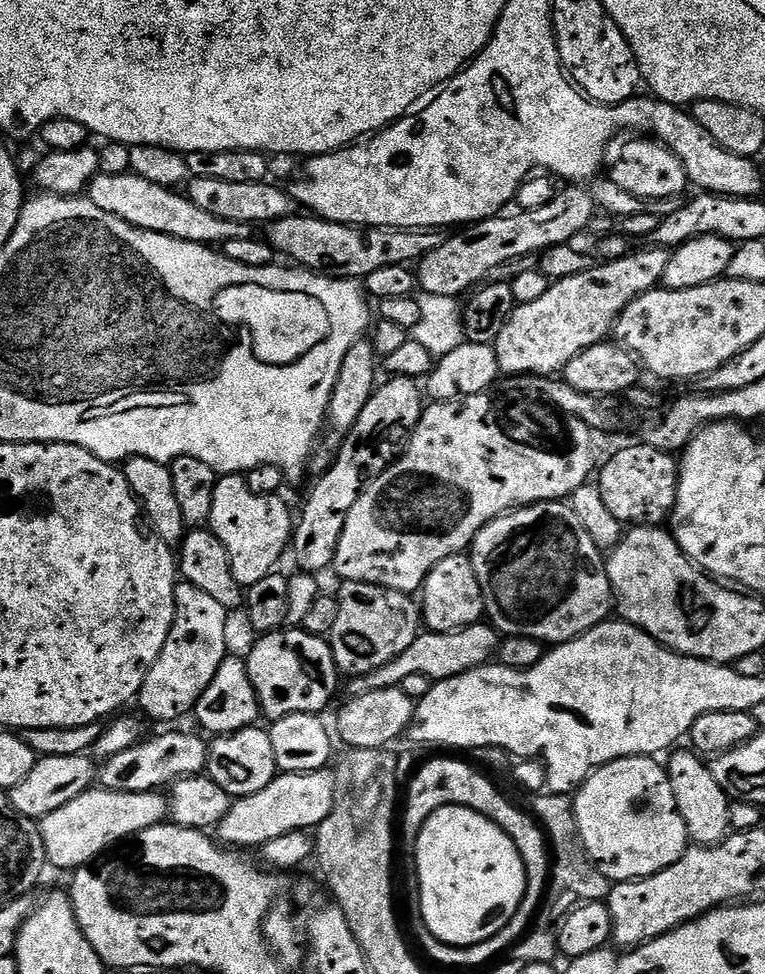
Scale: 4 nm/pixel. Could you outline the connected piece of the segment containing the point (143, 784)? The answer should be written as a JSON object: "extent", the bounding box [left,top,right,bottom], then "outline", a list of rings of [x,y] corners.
{"extent":[98,732,208,794],"outline":[[[164,732],[149,740],[148,737],[141,739],[130,750],[122,750],[122,754],[103,761],[98,770],[99,787],[105,792],[142,794],[167,789],[187,776],[201,775],[208,767],[208,744],[200,736],[192,732]]]}

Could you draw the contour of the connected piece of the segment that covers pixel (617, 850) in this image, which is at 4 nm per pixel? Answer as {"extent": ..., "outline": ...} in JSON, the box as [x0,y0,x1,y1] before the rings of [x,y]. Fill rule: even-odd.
{"extent":[574,756,690,882],"outline":[[[627,756],[596,769],[574,796],[580,841],[610,882],[645,880],[666,870],[690,846],[686,822],[674,802],[665,765],[650,756]]]}

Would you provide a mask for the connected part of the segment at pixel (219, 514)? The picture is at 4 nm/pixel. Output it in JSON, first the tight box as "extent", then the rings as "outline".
{"extent":[210,474,294,586],"outline":[[[224,474],[216,481],[214,510],[210,510],[210,530],[226,546],[234,578],[242,586],[262,582],[262,578],[277,571],[279,562],[289,551],[294,531],[294,512],[288,509],[283,495],[259,496],[250,494],[244,476]]]}

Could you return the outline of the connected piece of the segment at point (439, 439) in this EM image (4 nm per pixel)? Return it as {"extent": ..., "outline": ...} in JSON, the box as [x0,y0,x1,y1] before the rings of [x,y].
{"extent":[332,394,598,593],"outline":[[[484,394],[466,396],[463,399],[450,400],[444,403],[432,402],[425,407],[418,426],[412,431],[412,438],[408,441],[408,446],[400,455],[399,460],[395,464],[391,464],[385,472],[372,477],[365,484],[364,492],[358,498],[358,502],[354,502],[354,510],[350,510],[350,514],[346,518],[346,526],[342,530],[342,538],[338,542],[338,550],[332,563],[332,568],[334,572],[341,576],[339,578],[341,581],[366,582],[367,584],[377,584],[383,588],[398,590],[399,592],[419,593],[423,589],[424,579],[428,577],[430,570],[434,566],[438,566],[438,562],[442,562],[442,558],[461,555],[471,545],[474,537],[491,520],[497,520],[505,512],[518,508],[527,508],[529,504],[563,501],[565,498],[571,497],[574,490],[578,490],[583,484],[589,483],[593,479],[598,468],[598,460],[596,464],[596,444],[592,441],[594,436],[591,431],[583,430],[584,432],[578,433],[572,440],[572,449],[565,456],[559,456],[559,451],[556,450],[531,448],[529,444],[519,444],[509,438],[508,433],[498,423],[497,417],[496,420],[492,417],[492,404],[487,398],[488,396]]]}

